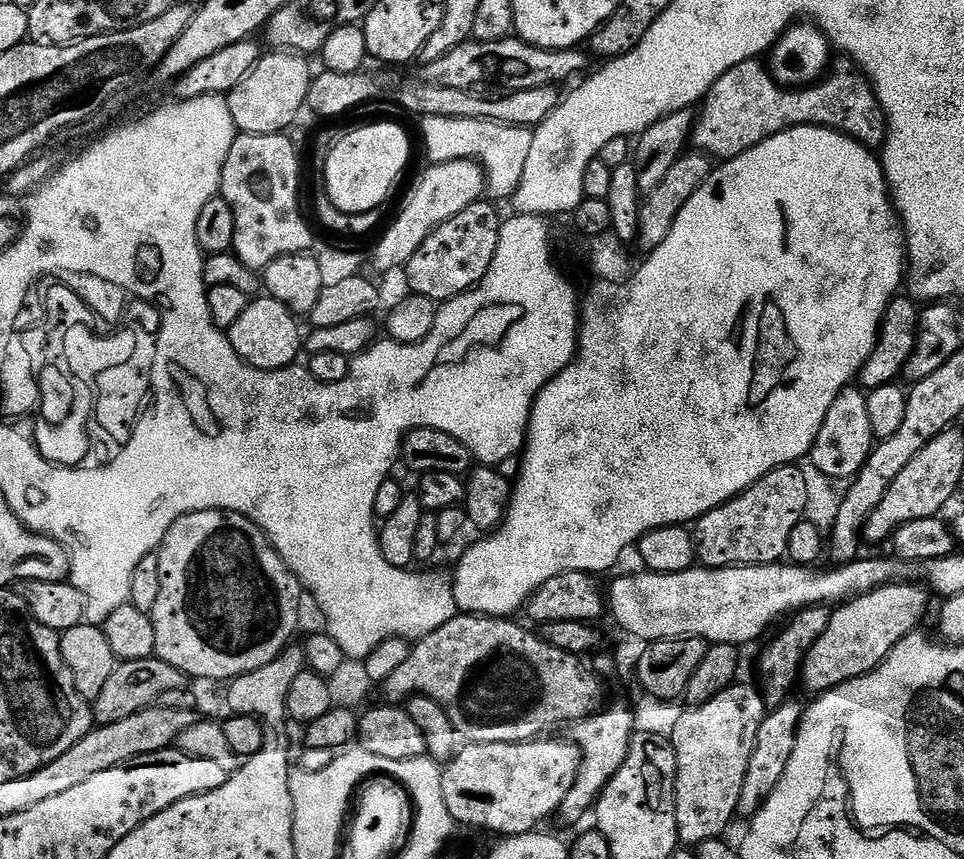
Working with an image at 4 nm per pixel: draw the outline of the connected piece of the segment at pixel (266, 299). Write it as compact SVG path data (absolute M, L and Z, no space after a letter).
M267 294L257 295L249 299L245 312L234 322L232 328L227 329L230 346L234 346L237 354L247 364L258 370L273 372L283 368L291 368L297 363L296 355L302 352L301 321L282 302L278 302Z

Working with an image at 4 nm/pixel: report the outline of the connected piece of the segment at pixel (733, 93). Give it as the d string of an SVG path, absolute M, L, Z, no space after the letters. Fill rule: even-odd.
M840 58L815 84L798 88L779 84L773 78L769 65L760 63L764 62L759 59L738 62L738 66L726 70L726 74L714 82L702 101L696 127L692 130L691 143L699 151L720 162L732 160L766 142L766 138L774 138L774 134L811 124L844 132L873 150L883 149L884 139L888 136L888 119L872 84L852 60Z

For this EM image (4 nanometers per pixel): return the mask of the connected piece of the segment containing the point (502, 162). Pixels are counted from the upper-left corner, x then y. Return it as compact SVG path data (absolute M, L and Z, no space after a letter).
M425 116L421 119L424 146L431 163L475 160L485 171L485 189L489 199L504 202L515 197L518 183L526 170L534 130L514 127L512 124L490 122L486 119L438 118Z

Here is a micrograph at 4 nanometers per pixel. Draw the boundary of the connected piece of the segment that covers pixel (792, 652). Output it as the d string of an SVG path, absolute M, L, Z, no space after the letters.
M815 604L813 608L801 608L783 625L784 629L769 642L756 664L756 672L760 675L758 687L760 697L764 699L765 709L771 710L784 704L793 695L792 687L797 686L808 652L830 626L833 609Z

